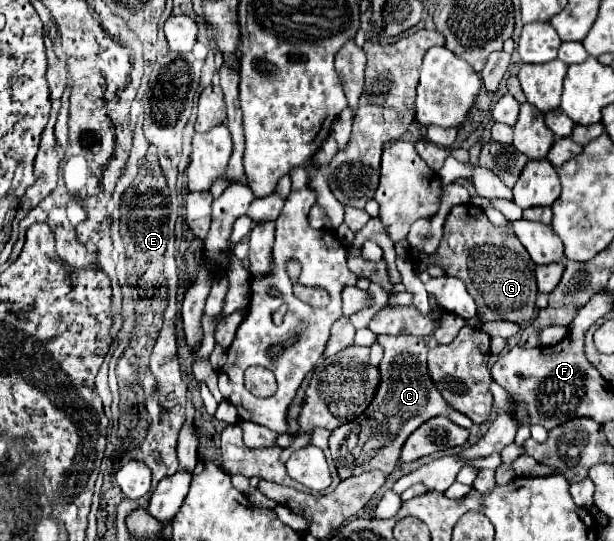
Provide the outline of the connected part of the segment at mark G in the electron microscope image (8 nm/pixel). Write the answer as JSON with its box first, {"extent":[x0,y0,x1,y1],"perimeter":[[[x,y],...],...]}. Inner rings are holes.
{"extent":[415,204,537,324],"perimeter":[[[473,204],[455,206],[445,220],[445,234],[439,250],[433,256],[419,254],[415,258],[425,264],[437,264],[449,276],[461,278],[467,292],[475,298],[481,322],[509,320],[525,324],[533,318],[537,298],[535,264],[519,238],[515,238],[511,226],[493,226],[481,208]]]}

